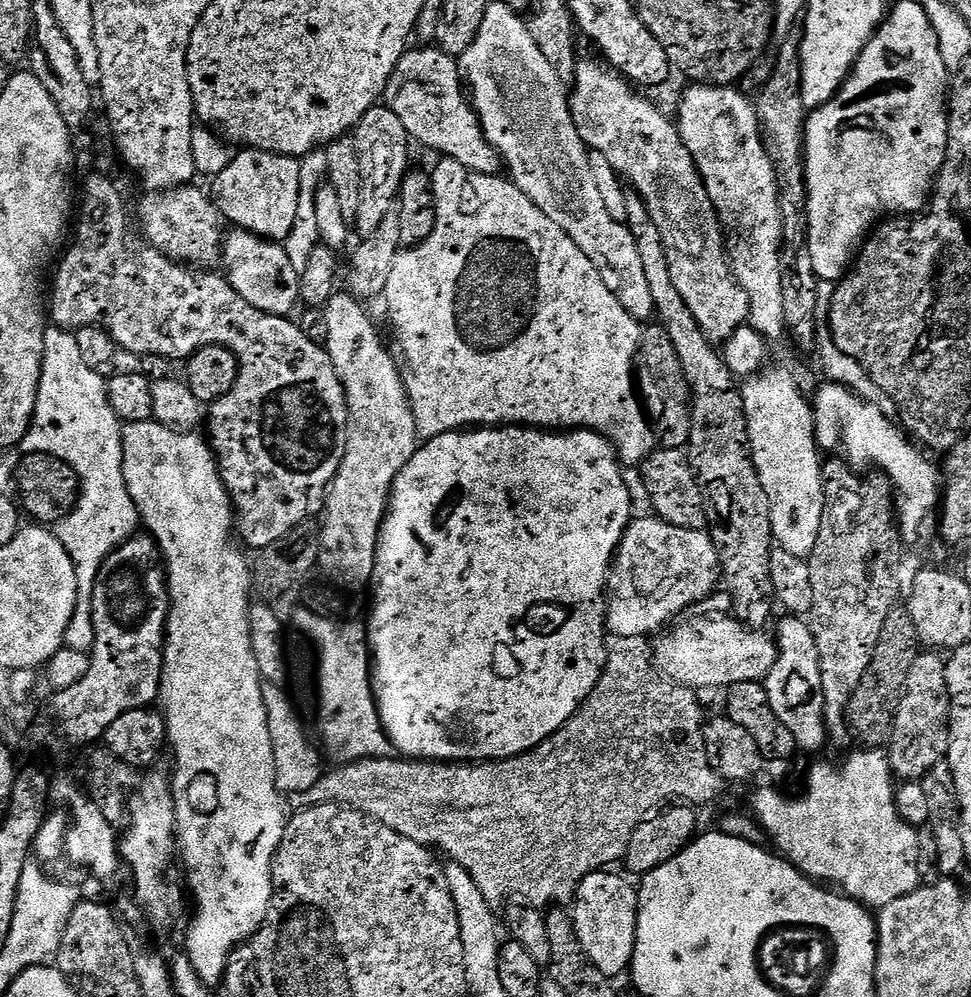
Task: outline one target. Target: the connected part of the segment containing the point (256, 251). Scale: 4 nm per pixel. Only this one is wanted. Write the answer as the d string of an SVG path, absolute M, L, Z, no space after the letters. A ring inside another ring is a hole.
M232 230L222 249L222 268L226 279L242 298L268 315L291 317L300 301L300 275L294 270L283 245L265 240L252 232Z

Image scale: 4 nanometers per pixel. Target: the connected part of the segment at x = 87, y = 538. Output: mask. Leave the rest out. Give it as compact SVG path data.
M45 357L43 373L39 380L39 392L36 395L35 414L28 432L21 440L20 446L25 453L46 453L48 456L68 458L76 464L76 468L84 468L84 480L86 488L92 492L86 492L86 504L77 506L78 512L72 520L60 522L58 535L73 564L90 562L90 576L96 576L100 572L106 557L121 544L132 538L139 529L139 516L133 499L125 484L124 451L122 450L123 423L117 417L108 400L108 389L105 379L98 373L90 373L88 376L82 372L82 378L74 378L74 388L64 390L64 370L57 366L53 357Z

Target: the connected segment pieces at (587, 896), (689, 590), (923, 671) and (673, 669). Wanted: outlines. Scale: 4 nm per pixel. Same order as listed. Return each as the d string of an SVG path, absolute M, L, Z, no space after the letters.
M612 870L591 872L579 884L572 902L574 910L571 911L575 934L583 952L602 975L608 979L617 979L616 976L629 971L632 965L633 952L637 942L637 911L640 909L639 893L634 884L630 884L624 877L612 873Z
M657 516L649 517L635 517L629 523L609 571L604 626L611 637L649 637L650 632L656 631L671 618L704 601L722 580L720 554L707 531L678 527Z
M942 658L936 664L916 664L912 669L908 698L904 705L895 705L887 751L893 773L901 781L923 781L923 776L934 771L947 757L948 718L952 715L952 700L948 696L946 682L947 669L948 665Z
M708 616L705 618L705 620L688 620L685 622L685 624L678 625L677 628L674 629L673 632L670 633L669 636L657 646L657 648L656 645L654 648L654 659L656 660L657 665L661 668L662 672L667 675L670 680L673 680L674 683L685 684L687 688L691 688L693 690L701 690L700 688L721 688L721 690L727 690L738 682L750 682L751 680L755 680L757 682L763 681L765 677L767 677L769 670L776 665L777 655L777 641L773 639L773 637L769 635L767 631L753 630L752 628L745 626L736 618L730 618L730 620L727 620L727 618L724 616Z

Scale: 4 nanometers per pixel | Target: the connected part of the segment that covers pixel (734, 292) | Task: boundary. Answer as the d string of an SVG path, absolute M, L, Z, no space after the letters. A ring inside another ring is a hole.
M596 60L580 64L596 70L594 78L582 78L575 83L590 84L596 92L596 104L590 112L572 113L579 138L591 151L605 155L621 179L643 198L651 220L662 234L672 284L708 339L716 344L725 342L749 321L749 295L732 274L723 225L700 172L690 168L696 164L681 140L680 131L672 132L677 125L672 120L664 122L660 118L664 110L659 105L652 110L651 99L644 104L645 95L640 100L634 98L636 90L632 86L624 88L629 81L618 72Z

